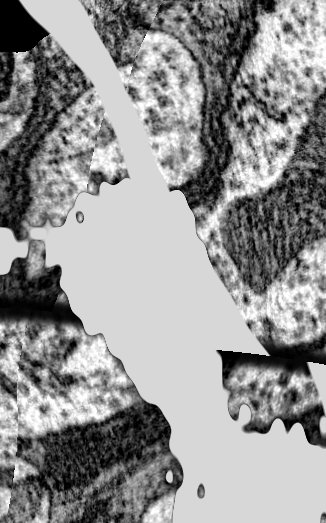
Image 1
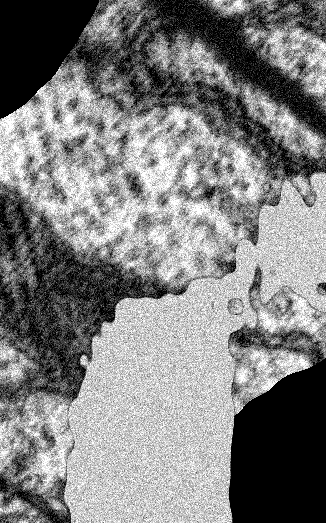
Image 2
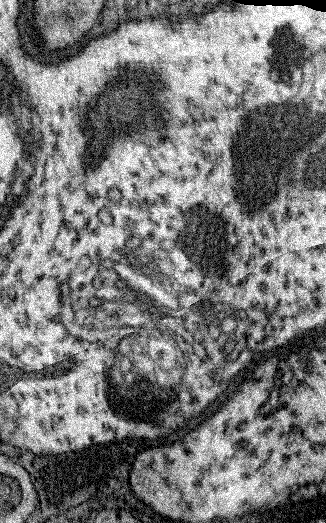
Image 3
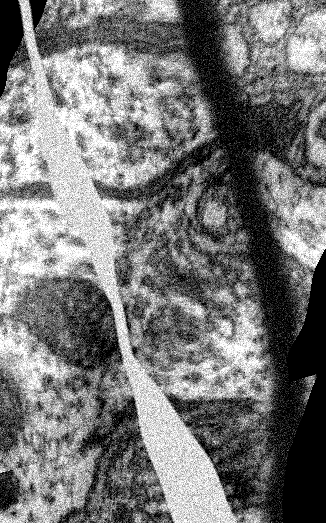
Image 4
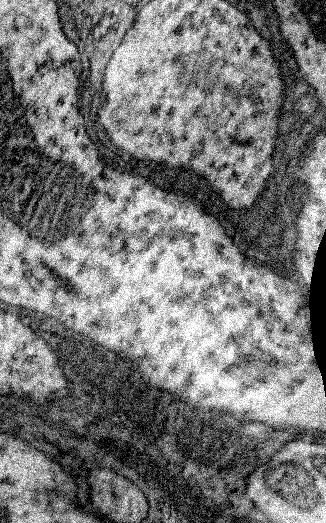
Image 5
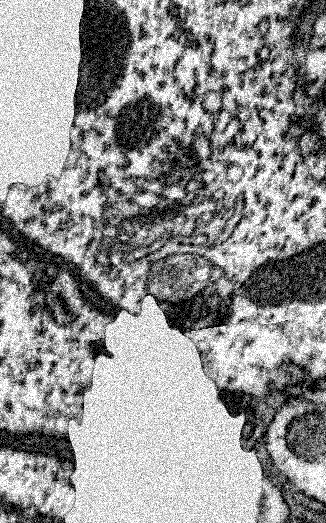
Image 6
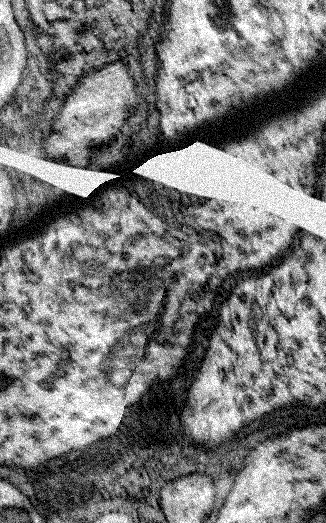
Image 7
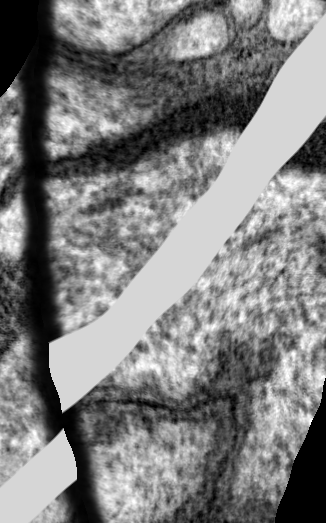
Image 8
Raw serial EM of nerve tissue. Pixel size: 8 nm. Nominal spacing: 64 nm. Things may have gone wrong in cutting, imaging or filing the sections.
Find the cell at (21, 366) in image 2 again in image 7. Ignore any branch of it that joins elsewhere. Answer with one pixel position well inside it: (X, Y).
(182, 509)

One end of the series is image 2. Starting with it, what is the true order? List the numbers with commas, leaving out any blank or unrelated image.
2, 5, 1, 8, 7, 4, 3, 6

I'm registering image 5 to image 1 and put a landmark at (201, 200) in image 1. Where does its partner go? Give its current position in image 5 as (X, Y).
(123, 160)

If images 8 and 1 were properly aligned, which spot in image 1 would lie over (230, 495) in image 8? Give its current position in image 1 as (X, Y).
(11, 178)

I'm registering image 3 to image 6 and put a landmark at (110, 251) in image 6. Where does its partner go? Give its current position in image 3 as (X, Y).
(226, 347)

